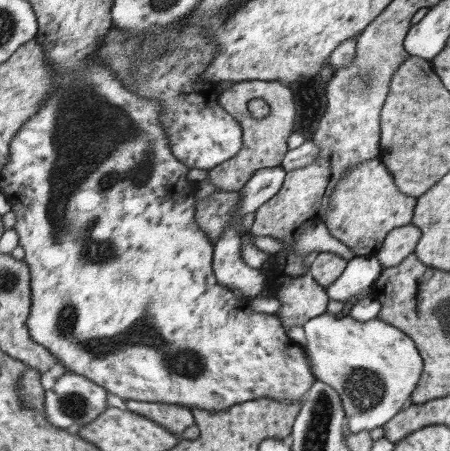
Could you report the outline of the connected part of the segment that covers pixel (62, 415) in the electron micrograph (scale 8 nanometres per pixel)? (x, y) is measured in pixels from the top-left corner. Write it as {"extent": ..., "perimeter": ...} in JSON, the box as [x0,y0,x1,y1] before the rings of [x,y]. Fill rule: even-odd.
{"extent":[45,369,107,430],"perimeter":[[[67,369],[55,382],[53,388],[45,391],[45,416],[51,426],[63,428],[63,430],[71,430],[73,424],[77,426],[89,424],[107,409],[107,393],[106,388],[101,388],[91,380]]]}

